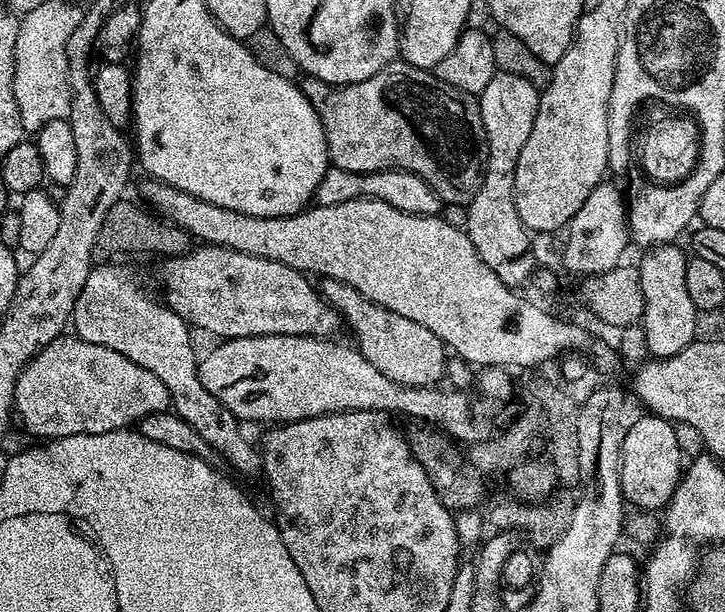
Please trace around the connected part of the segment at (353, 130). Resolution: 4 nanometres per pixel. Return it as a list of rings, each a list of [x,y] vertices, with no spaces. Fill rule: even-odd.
[[[411,66],[396,67],[386,67],[362,82],[335,90],[333,85],[321,80],[304,78],[299,81],[302,94],[320,116],[331,167],[351,172],[384,172],[387,168],[399,168],[425,180],[445,205],[467,206],[474,194],[478,194],[488,163],[488,143],[479,103],[454,86],[443,84],[431,71]]]

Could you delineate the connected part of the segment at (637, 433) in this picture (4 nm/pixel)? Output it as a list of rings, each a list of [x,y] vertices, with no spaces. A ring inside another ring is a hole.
[[[651,414],[641,415],[640,420],[634,422],[634,426],[630,426],[630,430],[622,442],[622,454],[620,455],[620,491],[624,493],[625,501],[637,509],[663,509],[672,501],[674,490],[680,485],[682,457],[678,450],[678,441],[674,439],[672,425],[673,421],[664,420],[660,416],[653,416]]]

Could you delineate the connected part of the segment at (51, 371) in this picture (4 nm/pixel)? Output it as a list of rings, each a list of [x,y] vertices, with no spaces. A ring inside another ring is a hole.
[[[61,334],[58,339],[50,341],[41,352],[32,357],[29,364],[24,365],[16,380],[15,415],[20,415],[26,431],[40,436],[36,438],[56,440],[59,436],[106,434],[120,428],[131,429],[139,425],[140,420],[146,418],[146,414],[167,412],[169,408],[166,386],[162,386],[162,382],[158,382],[158,378],[154,378],[150,370],[130,362],[130,358],[118,354],[118,350],[86,342],[75,334]]]

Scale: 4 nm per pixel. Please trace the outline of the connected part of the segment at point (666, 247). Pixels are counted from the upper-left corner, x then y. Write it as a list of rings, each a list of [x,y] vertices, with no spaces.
[[[675,243],[657,244],[649,247],[648,252],[638,263],[640,274],[640,289],[644,295],[644,314],[642,317],[642,327],[646,334],[646,346],[653,357],[663,358],[673,356],[683,350],[686,345],[697,339],[696,319],[698,313],[694,302],[690,302],[690,293],[686,291],[686,262],[688,256],[680,248],[675,248]]]

